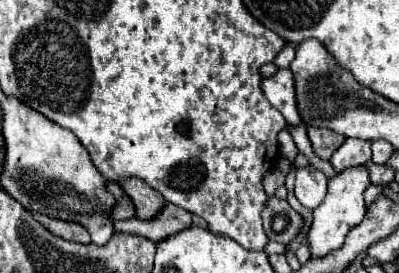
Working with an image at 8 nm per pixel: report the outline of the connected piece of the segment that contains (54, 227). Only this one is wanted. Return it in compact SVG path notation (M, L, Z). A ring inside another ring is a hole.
M34 215L36 221L40 221L52 235L58 235L68 241L78 241L78 243L90 243L90 233L84 225L72 223L72 221L60 221L60 219L50 219L44 215Z

